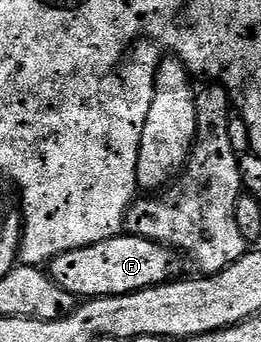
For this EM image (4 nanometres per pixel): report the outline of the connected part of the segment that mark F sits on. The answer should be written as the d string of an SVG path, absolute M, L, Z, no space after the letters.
M124 233L109 241L58 255L49 264L49 274L54 283L65 289L65 293L84 300L100 299L110 295L128 295L141 289L170 283L184 274L182 262L184 260L180 252L164 243Z

